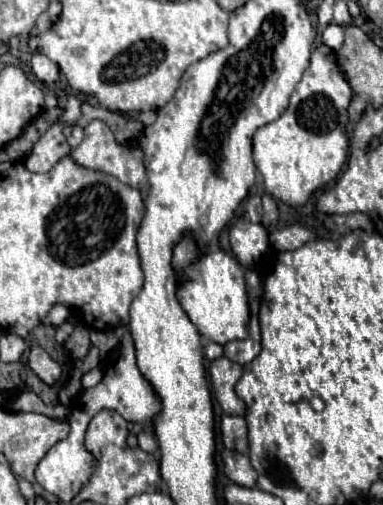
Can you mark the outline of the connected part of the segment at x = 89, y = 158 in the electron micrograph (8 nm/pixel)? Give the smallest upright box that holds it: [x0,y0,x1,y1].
[71,121,147,191]

